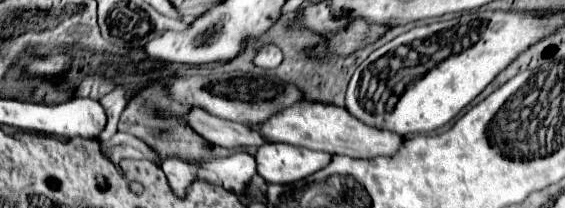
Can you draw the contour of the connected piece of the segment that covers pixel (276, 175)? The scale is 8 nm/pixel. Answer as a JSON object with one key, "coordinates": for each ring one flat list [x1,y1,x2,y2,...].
{"coordinates":[[266,143,256,153,258,173,268,183,294,183,300,181,324,165,332,155,322,151,310,151,290,143]]}

